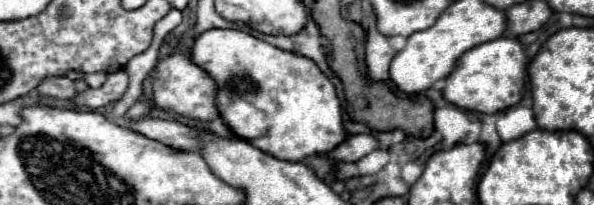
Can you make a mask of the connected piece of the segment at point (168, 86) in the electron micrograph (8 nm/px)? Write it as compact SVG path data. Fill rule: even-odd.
M176 50L172 56L162 60L156 70L158 70L158 76L154 80L154 102L158 104L158 108L174 110L198 122L206 122L218 116L216 106L214 106L214 96L216 96L214 80L180 50Z

